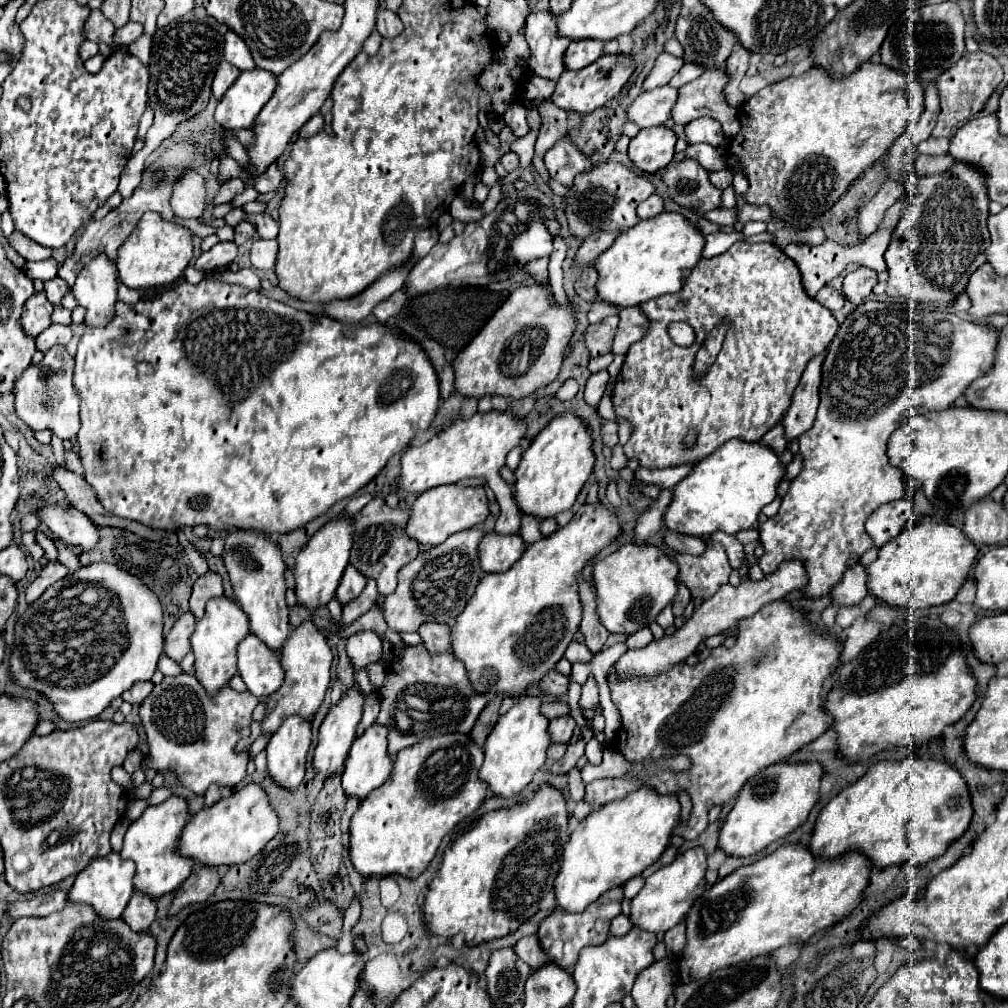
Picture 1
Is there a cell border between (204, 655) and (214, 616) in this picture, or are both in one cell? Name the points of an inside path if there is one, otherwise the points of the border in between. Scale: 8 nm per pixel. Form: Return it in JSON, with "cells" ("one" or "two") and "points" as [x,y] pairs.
{"cells":"one","points":[[209,640]]}

